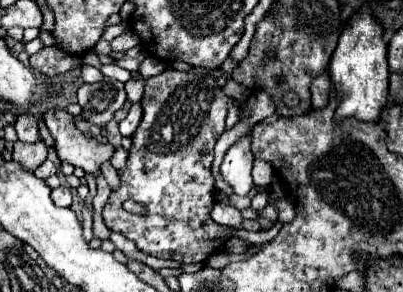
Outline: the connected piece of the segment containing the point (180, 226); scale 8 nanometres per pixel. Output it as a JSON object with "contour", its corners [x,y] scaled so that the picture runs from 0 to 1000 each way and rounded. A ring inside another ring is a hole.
{"contour":[[[486,233],[481,247],[437,247],[437,240],[407,240],[392,260],[377,260],[362,274],[362,308],[352,329],[352,418],[337,438],[337,459],[328,466],[328,514],[318,527],[313,575],[298,589],[298,651],[278,658],[253,740],[258,767],[273,788],[303,795],[313,815],[337,829],[342,856],[387,884],[417,884],[442,890],[457,904],[471,897],[501,897],[516,870],[526,870],[541,836],[526,822],[566,822],[576,808],[576,788],[561,774],[536,767],[521,747],[521,712],[531,705],[531,616],[521,596],[526,562],[526,514],[541,479],[541,466],[556,452],[556,404],[561,370],[576,349],[551,301],[541,295],[541,274],[516,260],[511,233]],[[308,685],[337,685],[362,712],[357,733],[323,733],[303,712]]]}

